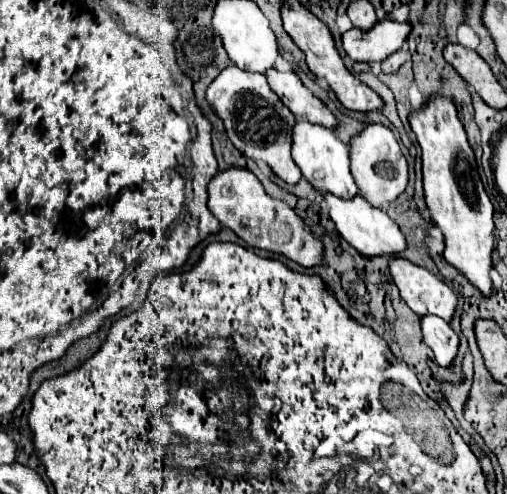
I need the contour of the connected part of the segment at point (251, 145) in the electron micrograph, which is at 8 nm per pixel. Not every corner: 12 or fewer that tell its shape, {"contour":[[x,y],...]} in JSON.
{"contour":[[230,65],[206,97],[244,157],[288,185],[296,119],[264,75]]}

